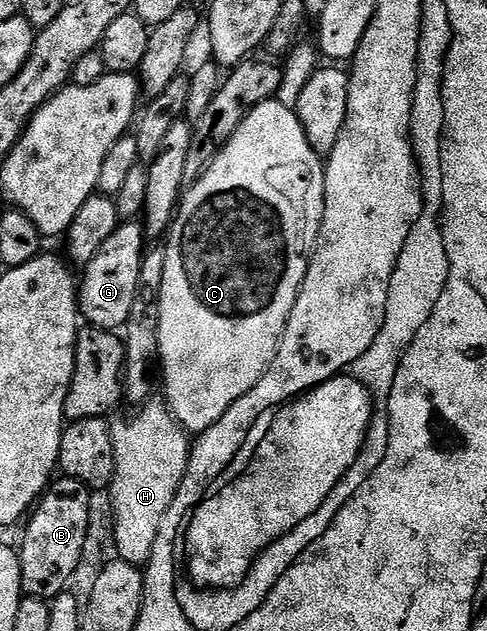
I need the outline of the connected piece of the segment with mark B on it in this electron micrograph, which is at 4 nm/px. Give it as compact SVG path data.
M60 475L39 497L26 521L23 545L17 548L24 596L50 602L68 591L67 583L74 578L83 560L87 535L91 532L91 496L92 489L73 478Z

